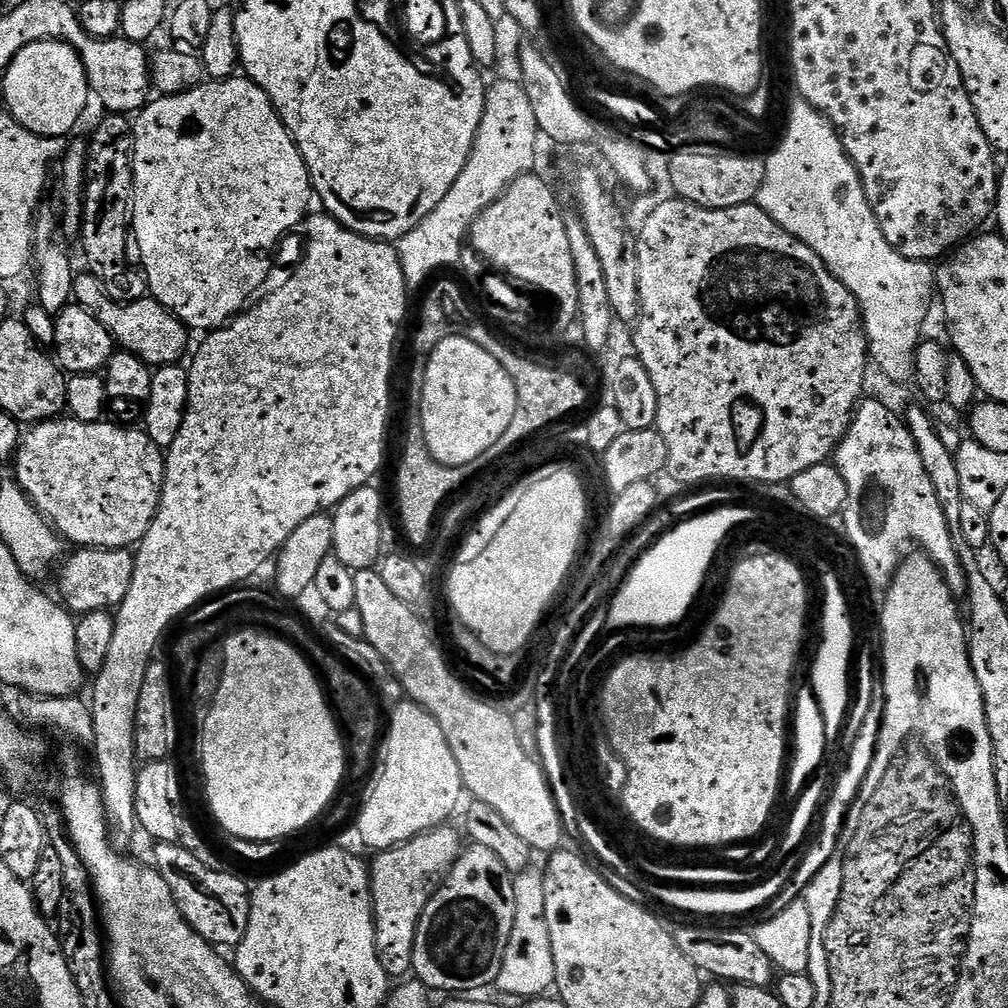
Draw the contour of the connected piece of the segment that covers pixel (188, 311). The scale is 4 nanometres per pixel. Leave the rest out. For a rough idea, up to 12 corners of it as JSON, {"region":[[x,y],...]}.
{"region":[[247,78],[134,120],[151,299],[245,311],[314,189]]}

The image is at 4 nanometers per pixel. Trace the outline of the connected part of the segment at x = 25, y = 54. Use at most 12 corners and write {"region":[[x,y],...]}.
{"region":[[20,50],[3,73],[9,115],[67,137],[92,96],[79,53]]}

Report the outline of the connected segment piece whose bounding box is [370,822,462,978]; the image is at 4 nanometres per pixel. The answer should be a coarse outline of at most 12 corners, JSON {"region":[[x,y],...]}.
{"region":[[445,822],[370,860],[378,962],[409,975],[462,851]]}

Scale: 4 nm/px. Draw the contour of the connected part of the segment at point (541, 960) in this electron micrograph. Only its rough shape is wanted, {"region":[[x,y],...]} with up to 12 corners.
{"region":[[539,867],[515,873],[514,930],[495,991],[553,991],[554,949]]}

